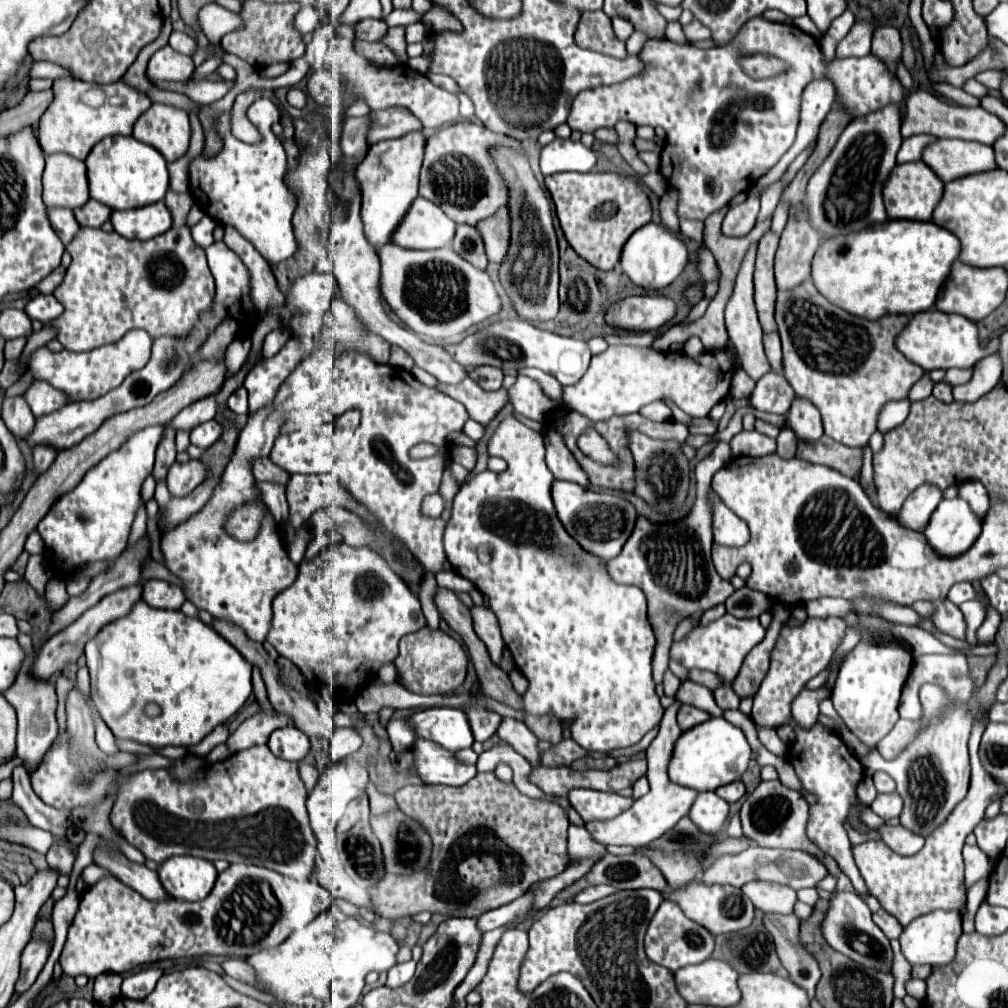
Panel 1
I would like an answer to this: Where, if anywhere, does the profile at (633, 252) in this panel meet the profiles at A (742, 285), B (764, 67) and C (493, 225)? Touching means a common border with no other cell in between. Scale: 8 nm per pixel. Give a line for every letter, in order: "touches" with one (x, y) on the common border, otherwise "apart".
A: apart
B: apart
C: apart

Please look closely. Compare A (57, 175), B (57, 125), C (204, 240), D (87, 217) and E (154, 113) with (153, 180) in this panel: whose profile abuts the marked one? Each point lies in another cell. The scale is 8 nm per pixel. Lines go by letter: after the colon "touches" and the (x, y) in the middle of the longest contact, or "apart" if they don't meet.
A: touches (87, 179)
B: touches (102, 139)
C: apart
D: touches (102, 203)
E: touches (151, 146)

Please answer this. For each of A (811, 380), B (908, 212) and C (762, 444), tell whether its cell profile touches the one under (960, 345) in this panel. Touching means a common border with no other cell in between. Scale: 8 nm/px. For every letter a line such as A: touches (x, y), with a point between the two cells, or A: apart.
A: touches (905, 354)
B: apart
C: apart

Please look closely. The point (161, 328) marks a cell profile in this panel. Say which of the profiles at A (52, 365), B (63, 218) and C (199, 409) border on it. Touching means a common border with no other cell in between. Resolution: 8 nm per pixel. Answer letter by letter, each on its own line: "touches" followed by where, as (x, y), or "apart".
A: touches (111, 343)
B: touches (74, 237)
C: apart

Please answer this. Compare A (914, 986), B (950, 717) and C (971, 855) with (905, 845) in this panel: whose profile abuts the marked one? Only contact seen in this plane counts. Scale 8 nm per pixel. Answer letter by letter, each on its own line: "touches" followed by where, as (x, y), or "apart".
A: apart
B: touches (912, 830)
C: apart

